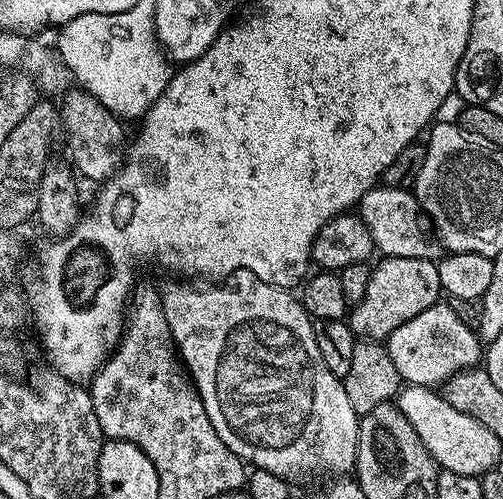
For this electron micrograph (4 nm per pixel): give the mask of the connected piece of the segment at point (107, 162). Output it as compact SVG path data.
M75 88L63 96L60 101L60 126L66 129L66 138L70 141L69 157L72 166L79 175L86 178L98 178L102 180L113 171L110 157L118 151L124 142L123 123L96 96L92 96L86 90Z

